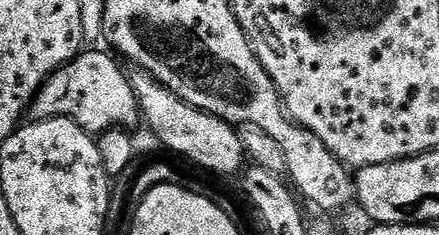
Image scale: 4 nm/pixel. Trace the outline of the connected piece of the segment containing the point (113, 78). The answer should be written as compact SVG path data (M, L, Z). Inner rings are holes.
M97 47L90 49L93 49L90 53L89 50L82 51L74 61L45 80L44 87L37 92L37 98L31 106L32 120L66 117L94 135L118 127L133 127L129 125L139 121L137 95L131 87L126 70L117 66L118 58L112 52L100 53Z

